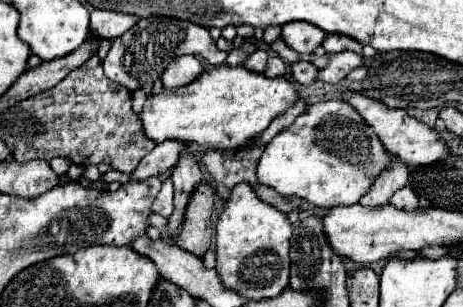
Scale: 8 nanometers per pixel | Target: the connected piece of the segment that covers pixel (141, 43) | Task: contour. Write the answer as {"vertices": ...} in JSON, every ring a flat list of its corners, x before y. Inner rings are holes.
{"vertices":[[142,18,130,32,122,34,112,42,112,48,104,60,104,72,110,80,126,86,130,92,142,88,146,82,154,82,166,64,174,60,176,56,184,54,194,54,202,56,208,60,208,64,224,64,226,62,226,52,220,52,216,44,212,42,210,34,206,28,198,24,188,24,182,20,168,20,168,18]]}

